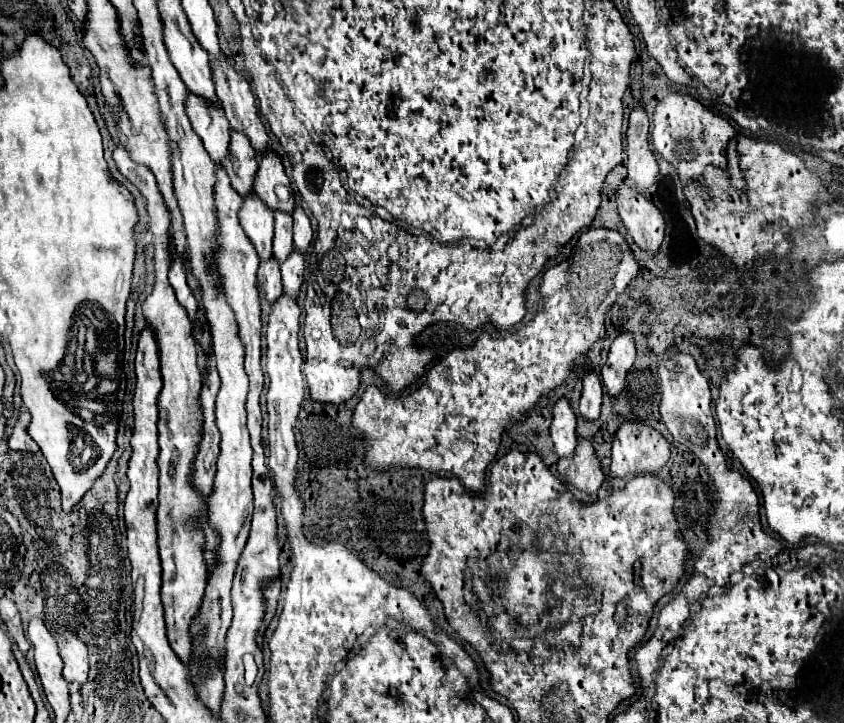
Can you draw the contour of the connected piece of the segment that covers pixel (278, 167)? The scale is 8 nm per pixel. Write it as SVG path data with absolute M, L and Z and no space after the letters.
M269 150L259 160L259 178L255 178L255 192L263 200L263 204L273 212L293 214L295 196L291 192L291 182L283 170L281 160L273 150Z

